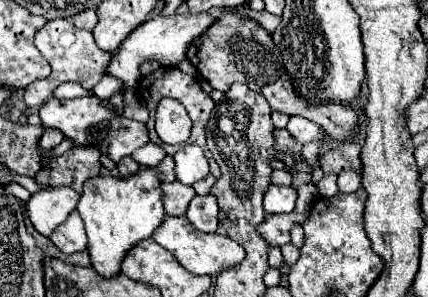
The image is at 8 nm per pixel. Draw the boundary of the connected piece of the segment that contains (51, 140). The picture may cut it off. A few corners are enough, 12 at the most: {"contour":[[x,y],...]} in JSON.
{"contour":[[43,128],[39,148],[49,150],[62,142],[59,130]]}

